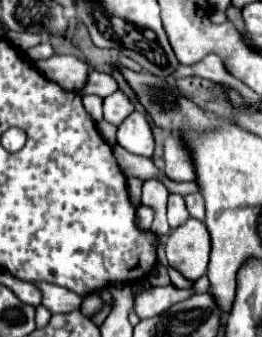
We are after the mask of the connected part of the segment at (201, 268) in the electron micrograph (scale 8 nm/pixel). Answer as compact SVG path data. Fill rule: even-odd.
M188 219L182 227L174 229L166 239L168 263L186 279L196 281L208 269L210 235L202 221Z

